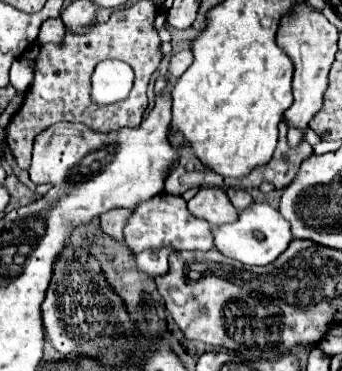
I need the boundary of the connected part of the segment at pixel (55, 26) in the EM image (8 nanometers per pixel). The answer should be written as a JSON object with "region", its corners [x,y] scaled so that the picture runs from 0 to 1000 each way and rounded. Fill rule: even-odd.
{"region":[[[155,49],[155,54],[137,54],[120,65],[120,92],[114,92],[114,113],[120,119],[173,119],[190,97],[190,70],[178,59],[178,49]]]}

